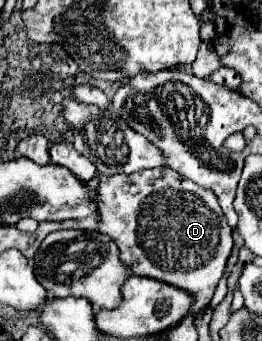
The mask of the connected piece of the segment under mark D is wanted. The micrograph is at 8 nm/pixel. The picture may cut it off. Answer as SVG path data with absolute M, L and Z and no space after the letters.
M155 167L131 175L111 175L105 179L101 175L95 205L99 215L97 231L107 233L117 243L121 261L131 269L133 275L151 277L187 291L193 297L189 315L201 313L209 305L233 249L231 227L227 225L225 215L211 189L195 185L193 181L175 173L173 169Z

